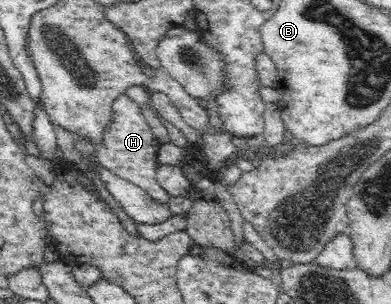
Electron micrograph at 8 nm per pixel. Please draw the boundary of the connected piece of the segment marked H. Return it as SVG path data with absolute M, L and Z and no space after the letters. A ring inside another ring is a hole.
M125 93L119 95L111 108L112 122L104 132L103 143L97 154L97 161L123 179L129 180L142 190L149 192L154 200L169 205L173 196L160 185L158 177L156 177L158 176L158 168L162 164L155 162L155 152L163 142L154 135L154 131L146 122L142 111L134 103L134 100L126 96Z

